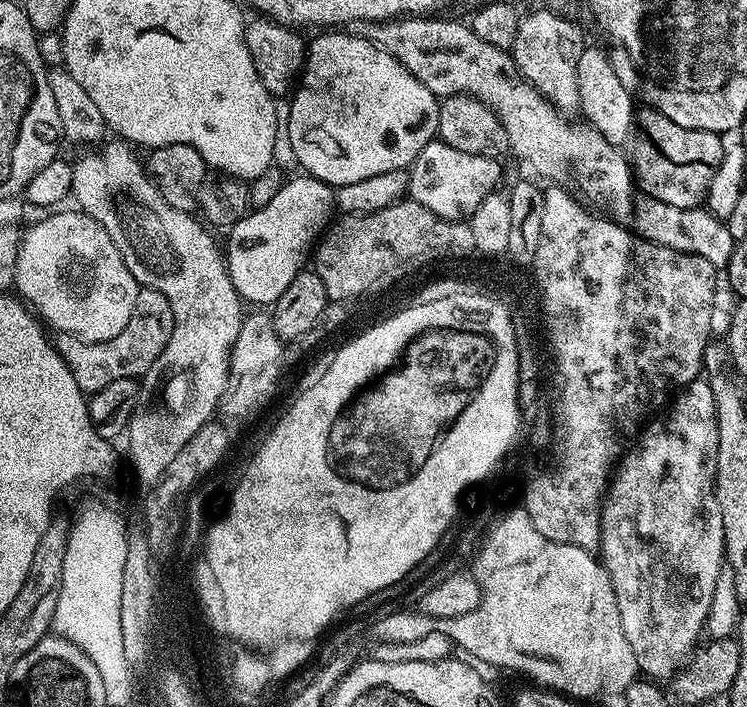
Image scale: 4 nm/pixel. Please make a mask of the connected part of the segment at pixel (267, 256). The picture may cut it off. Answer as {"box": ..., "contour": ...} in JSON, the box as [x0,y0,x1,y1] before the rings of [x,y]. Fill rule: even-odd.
{"box":[226,194,330,306],"contour":[[[281,194],[266,202],[264,208],[257,208],[249,211],[247,216],[235,221],[231,225],[232,233],[228,236],[228,248],[226,244],[226,263],[230,282],[234,282],[234,290],[240,295],[241,301],[248,300],[252,306],[271,306],[298,273],[305,271],[307,262],[310,260],[310,253],[317,243],[318,234],[323,233],[330,223],[330,217],[324,213],[324,200],[320,196],[287,196]]]}

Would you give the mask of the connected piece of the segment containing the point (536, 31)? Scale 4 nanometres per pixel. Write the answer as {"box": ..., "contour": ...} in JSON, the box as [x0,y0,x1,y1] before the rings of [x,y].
{"box":[510,8,586,114],"contour":[[[540,8],[537,12],[521,15],[518,26],[518,38],[510,49],[512,61],[524,76],[524,80],[536,92],[541,92],[561,114],[579,113],[578,98],[578,58],[586,46],[586,40],[580,28],[572,20]]]}

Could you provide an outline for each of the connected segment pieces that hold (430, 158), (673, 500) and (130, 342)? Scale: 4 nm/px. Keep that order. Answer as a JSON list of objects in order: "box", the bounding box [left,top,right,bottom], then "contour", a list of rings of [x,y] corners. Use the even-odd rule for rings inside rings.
[{"box":[408,138,500,221],"contour":[[[438,138],[422,146],[422,154],[408,165],[408,196],[426,210],[434,210],[438,218],[467,221],[482,206],[487,196],[497,191],[496,183],[500,180],[499,159],[478,154],[466,154],[446,146]]]},{"box":[598,379,726,682],"contour":[[[694,379],[679,389],[678,395],[667,405],[667,408],[668,413],[661,420],[653,419],[639,433],[638,439],[625,451],[618,467],[615,469],[614,475],[611,477],[607,493],[602,501],[600,546],[598,549],[599,555],[602,557],[604,569],[610,574],[610,582],[614,586],[614,598],[618,598],[618,614],[622,618],[622,630],[626,633],[626,642],[630,642],[630,650],[634,650],[637,669],[645,677],[657,682],[667,681],[687,664],[688,657],[692,655],[697,647],[698,641],[696,639],[699,638],[700,632],[702,636],[708,622],[710,598],[714,598],[714,582],[718,582],[718,574],[726,566],[722,510],[718,510],[718,498],[716,497],[718,414],[714,406],[714,390],[710,390],[707,379]]]},{"box":[54,288,174,394],"contour":[[[141,288],[134,314],[130,314],[130,322],[126,322],[122,334],[114,334],[114,338],[106,342],[86,342],[74,334],[56,332],[54,343],[66,366],[70,366],[74,382],[78,382],[85,394],[91,394],[102,390],[102,386],[110,386],[110,382],[118,382],[118,378],[143,378],[150,366],[154,366],[158,354],[166,350],[166,342],[170,342],[173,330],[174,314],[170,310],[170,302],[166,302],[158,290]]]}]

